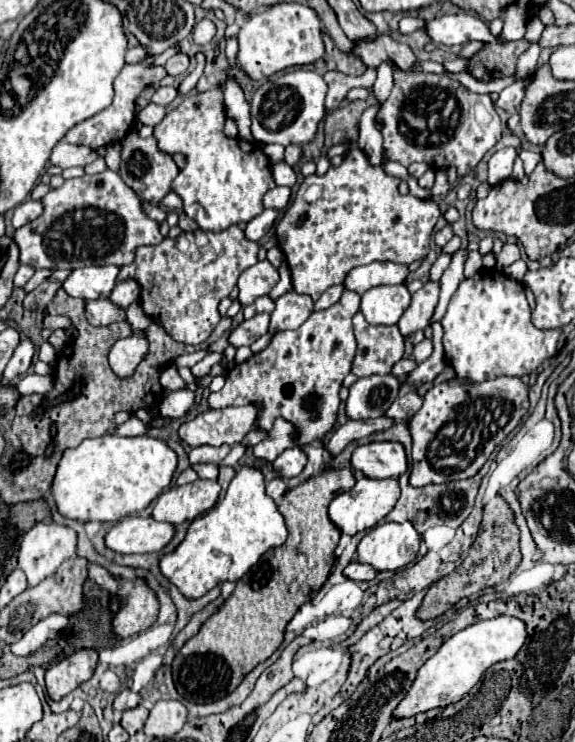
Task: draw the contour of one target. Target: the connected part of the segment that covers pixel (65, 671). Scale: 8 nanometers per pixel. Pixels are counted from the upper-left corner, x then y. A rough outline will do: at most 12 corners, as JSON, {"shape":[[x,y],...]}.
{"shape":[[79,649],[45,673],[47,693],[61,699],[99,663],[95,649]]}

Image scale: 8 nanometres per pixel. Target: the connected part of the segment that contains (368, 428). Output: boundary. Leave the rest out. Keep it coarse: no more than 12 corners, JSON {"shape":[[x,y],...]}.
{"shape":[[385,417],[345,425],[333,433],[331,455],[339,455],[351,441],[389,429],[395,421]]}

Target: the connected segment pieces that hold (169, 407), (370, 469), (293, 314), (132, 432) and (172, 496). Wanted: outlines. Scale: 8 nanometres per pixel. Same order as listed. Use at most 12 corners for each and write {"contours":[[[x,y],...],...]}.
{"contours":[[[191,389],[167,393],[161,401],[161,427],[169,417],[181,419],[195,393]],[[369,443],[351,465],[369,479],[407,471],[401,443]],[[293,289],[275,303],[271,335],[301,327],[313,311],[309,295]],[[135,415],[119,425],[121,437],[145,435],[145,425]],[[197,479],[159,495],[153,519],[193,521],[217,503],[221,485]]]}

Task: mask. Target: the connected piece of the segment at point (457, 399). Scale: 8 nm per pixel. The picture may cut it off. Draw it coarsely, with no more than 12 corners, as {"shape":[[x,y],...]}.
{"shape":[[451,379],[409,421],[411,487],[473,477],[529,409]]}

